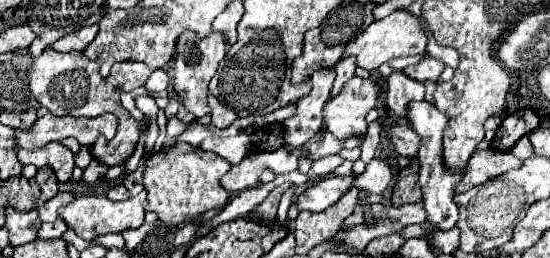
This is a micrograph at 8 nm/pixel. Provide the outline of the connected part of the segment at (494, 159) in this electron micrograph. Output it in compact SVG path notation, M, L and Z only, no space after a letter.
M490 148L488 150L476 150L472 154L472 158L468 160L466 174L456 184L454 194L468 192L470 188L484 184L486 180L496 178L496 176L500 176L508 170L520 168L520 166L522 166L522 162L518 158L514 158L512 152L492 152Z

